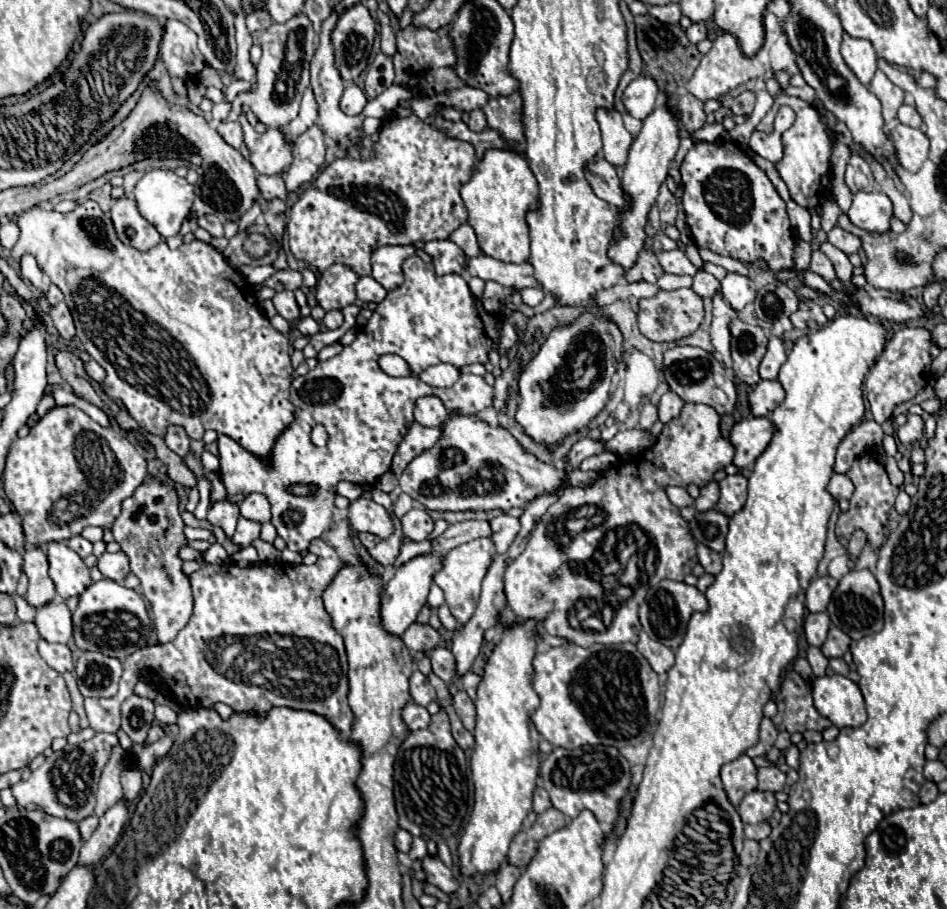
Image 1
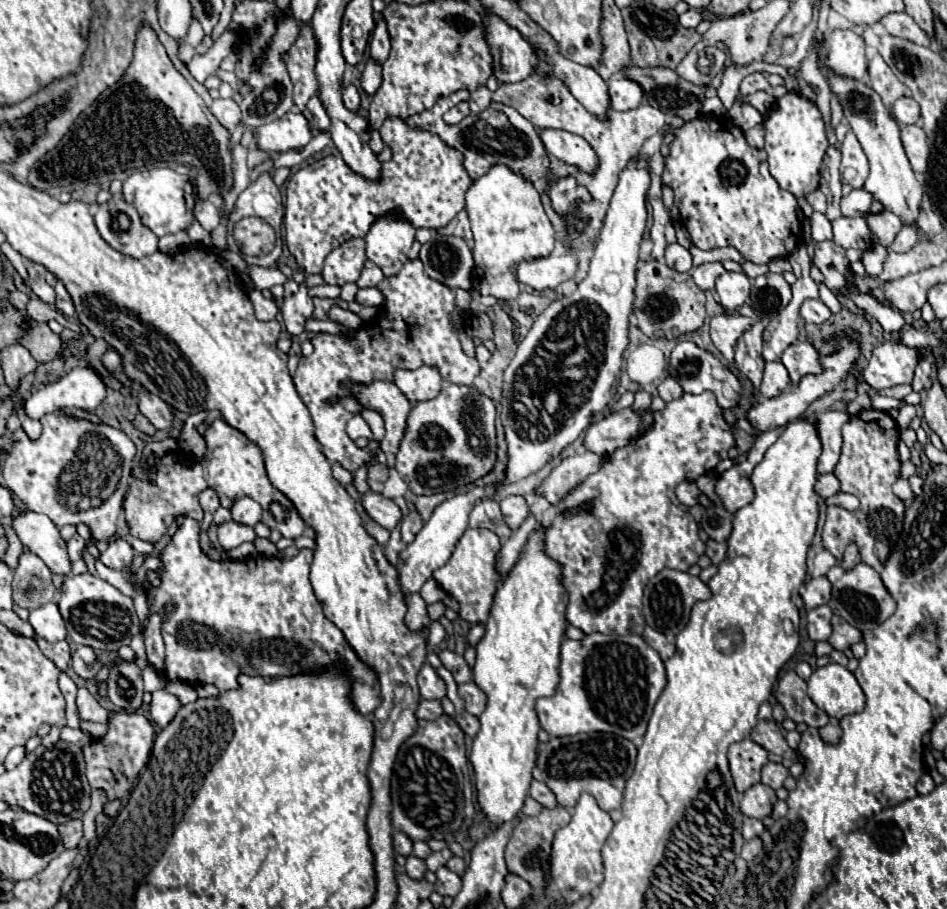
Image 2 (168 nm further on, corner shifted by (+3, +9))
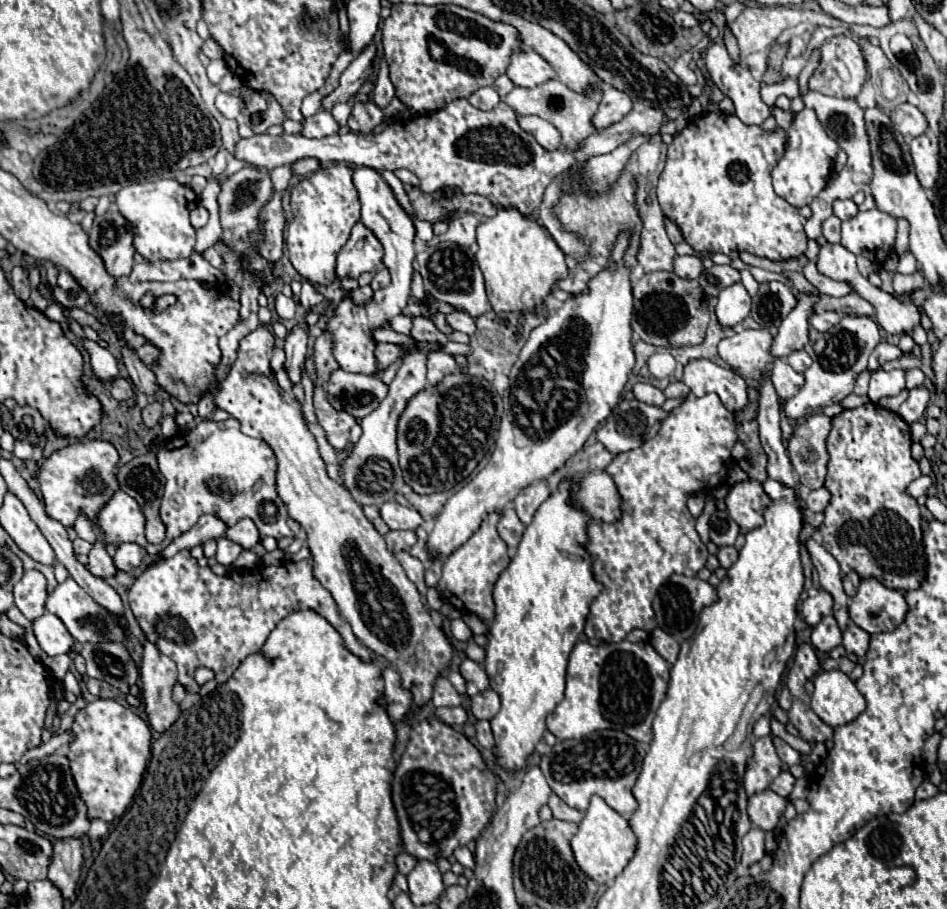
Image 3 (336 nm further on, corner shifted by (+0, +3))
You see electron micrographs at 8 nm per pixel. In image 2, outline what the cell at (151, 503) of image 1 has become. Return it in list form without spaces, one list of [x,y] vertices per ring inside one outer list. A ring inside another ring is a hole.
[[[162,611],[162,613],[156,613],[150,617],[148,621],[148,627],[146,627],[146,637],[144,637],[144,643],[146,643],[146,657],[148,657],[148,663],[162,675],[164,671],[164,641],[162,641],[162,617],[168,613]]]

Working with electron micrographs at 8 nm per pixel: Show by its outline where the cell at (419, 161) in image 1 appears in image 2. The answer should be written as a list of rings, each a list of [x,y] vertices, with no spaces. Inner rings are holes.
[[[390,117],[380,127],[382,141],[392,147],[392,161],[382,163],[382,181],[368,181],[356,173],[344,163],[340,155],[328,155],[320,161],[314,161],[308,167],[302,167],[288,179],[286,187],[286,201],[284,214],[285,242],[288,251],[296,259],[296,263],[306,273],[322,273],[322,265],[326,255],[340,247],[344,241],[352,237],[364,237],[370,229],[370,225],[376,221],[376,217],[392,211],[394,207],[400,207],[404,217],[416,227],[426,229],[440,229],[448,225],[458,211],[464,209],[464,195],[468,187],[472,185],[472,179],[468,177],[462,155],[448,147],[440,137],[428,133],[428,131],[414,131],[406,127],[406,123],[398,117]]]

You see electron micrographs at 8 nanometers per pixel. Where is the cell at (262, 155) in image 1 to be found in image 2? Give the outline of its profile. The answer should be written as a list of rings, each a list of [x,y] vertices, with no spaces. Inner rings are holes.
[[[286,113],[284,117],[254,129],[258,147],[266,153],[290,151],[294,147],[304,147],[312,141],[314,129],[302,113]]]

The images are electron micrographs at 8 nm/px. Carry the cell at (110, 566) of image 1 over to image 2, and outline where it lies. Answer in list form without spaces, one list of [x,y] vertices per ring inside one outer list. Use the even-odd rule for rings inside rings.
[[[118,539],[106,547],[106,551],[100,555],[100,559],[104,565],[108,565],[116,571],[124,571],[134,559],[134,549],[124,539]]]

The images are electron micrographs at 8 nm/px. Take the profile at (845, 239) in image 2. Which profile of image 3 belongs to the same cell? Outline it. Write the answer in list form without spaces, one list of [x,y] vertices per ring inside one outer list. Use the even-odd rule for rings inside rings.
[[[879,209],[859,211],[853,219],[843,221],[841,245],[855,255],[867,257],[871,263],[883,263],[891,255],[891,249],[895,243],[895,233],[897,233],[897,221],[893,217],[889,217],[887,213],[881,213]]]

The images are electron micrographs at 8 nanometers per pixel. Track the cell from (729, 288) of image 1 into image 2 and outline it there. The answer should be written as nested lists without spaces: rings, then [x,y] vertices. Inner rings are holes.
[[[730,273],[718,277],[716,281],[716,293],[720,297],[720,305],[724,311],[734,313],[738,307],[742,307],[750,295],[750,281],[744,273]]]

